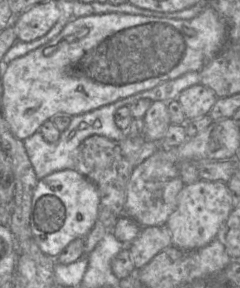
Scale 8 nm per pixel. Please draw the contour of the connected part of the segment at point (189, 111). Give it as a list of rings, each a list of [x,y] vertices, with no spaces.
[[[201,84],[184,89],[177,97],[186,120],[208,115],[217,99],[212,89]]]

